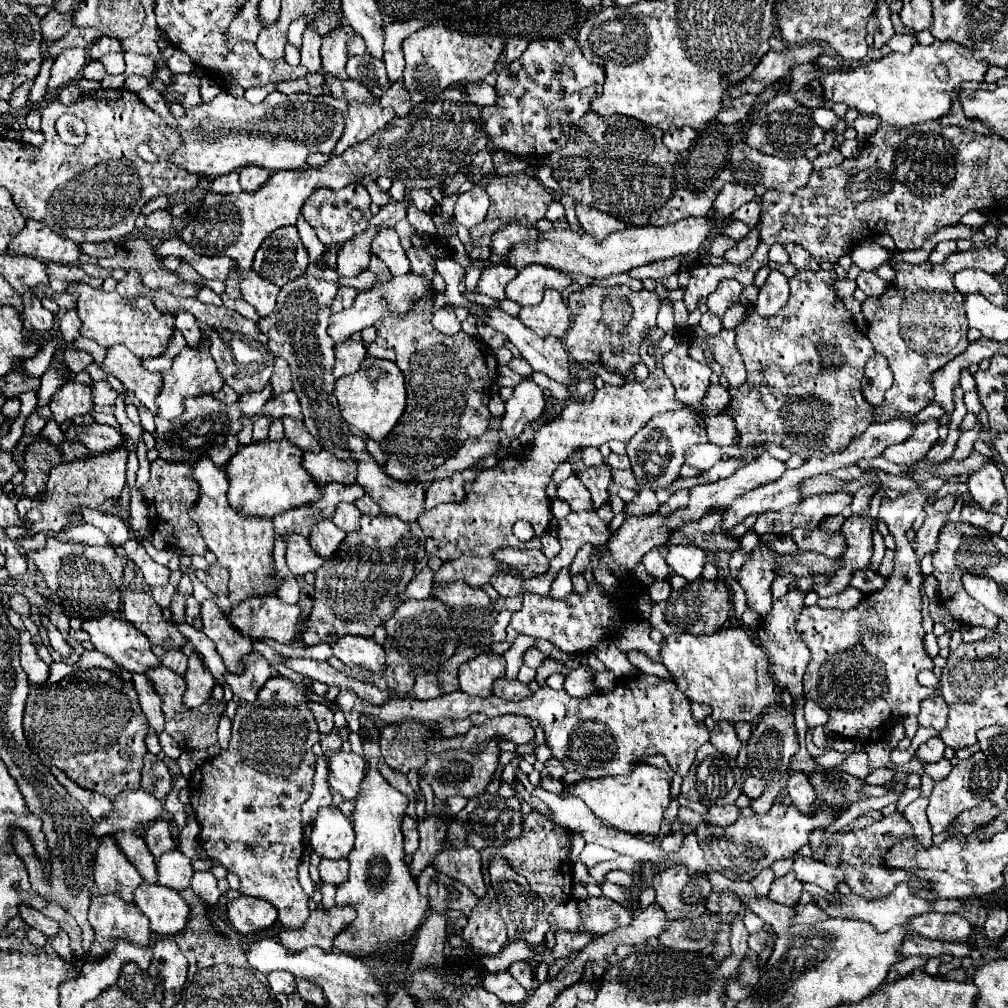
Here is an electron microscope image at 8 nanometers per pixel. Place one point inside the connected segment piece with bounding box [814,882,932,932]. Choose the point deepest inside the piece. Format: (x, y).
(901, 905)

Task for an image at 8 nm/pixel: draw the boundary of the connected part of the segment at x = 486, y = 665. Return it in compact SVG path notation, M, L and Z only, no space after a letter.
M486 652L478 654L474 660L468 660L458 668L458 680L460 690L470 696L490 698L492 696L492 684L494 680L502 678L506 670L504 656Z

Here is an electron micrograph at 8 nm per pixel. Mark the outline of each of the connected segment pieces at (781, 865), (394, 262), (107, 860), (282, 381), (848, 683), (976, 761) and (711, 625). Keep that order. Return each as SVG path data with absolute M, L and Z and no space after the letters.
M792 856L792 858L788 858L788 860L776 860L776 864L772 864L774 876L776 876L776 878L786 876L786 874L792 870L792 864L794 864L794 856Z
M384 228L378 232L378 236L372 240L372 254L388 264L392 276L402 276L410 272L410 260L406 258L394 228Z
M104 836L96 850L96 864L94 878L106 880L108 892L122 896L126 902L132 902L132 892L144 880L134 872L134 866L118 852L118 844L114 844L114 836Z
M276 358L274 374L272 374L272 378L270 378L270 386L272 386L272 392L274 392L274 394L282 394L282 392L286 392L286 390L292 390L290 368L288 368L286 360Z
M926 480L926 484L920 484L920 490L916 492L904 494L902 498L892 502L882 502L878 516L888 524L888 530L896 540L896 548L894 570L878 592L864 596L864 600L850 610L824 610L820 606L810 606L804 608L800 614L798 632L812 652L804 676L804 696L830 712L830 722L824 726L824 730L836 734L838 738L858 738L862 744L878 742L878 738L890 732L890 728L886 726L896 724L904 716L918 716L920 702L932 694L932 688L922 688L916 680L918 672L924 668L932 670L934 662L924 650L924 630L920 614L922 610L920 586L924 584L924 576L920 572L918 558L906 538L906 530L912 528L912 522L924 510L928 496L932 492L938 492L942 484L944 480Z
M976 752L972 754L970 758L966 760L960 760L952 772L934 784L934 790L930 794L930 804L928 804L928 822L932 826L932 832L934 834L940 834L948 828L948 824L952 824L952 820L964 812L964 810L970 810L974 806L978 806L982 800L986 800L986 796L996 788L998 784L998 764L994 760L988 760L982 752Z
M714 578L714 580L698 580L688 584L680 590L680 592L672 592L670 598L662 604L654 604L652 612L650 612L650 626L660 630L664 636L670 634L682 634L682 632L692 632L696 636L700 634L714 634L716 630L720 630L724 626L724 622L728 620L732 602L730 602L730 588L726 582L722 582L722 578Z

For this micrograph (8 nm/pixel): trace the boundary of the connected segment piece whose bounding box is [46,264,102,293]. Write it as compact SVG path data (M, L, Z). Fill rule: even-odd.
M46 264L46 272L50 278L50 288L54 292L64 292L66 284L74 284L74 282L86 282L92 288L102 288L102 280L100 278L90 278L82 268L78 266L62 266L62 264Z

